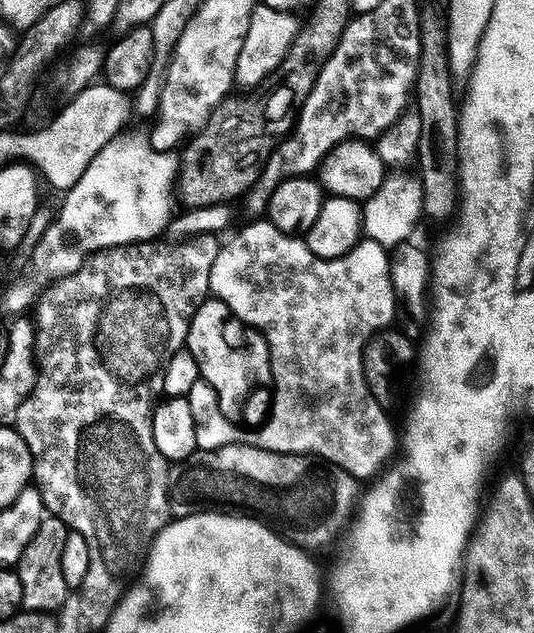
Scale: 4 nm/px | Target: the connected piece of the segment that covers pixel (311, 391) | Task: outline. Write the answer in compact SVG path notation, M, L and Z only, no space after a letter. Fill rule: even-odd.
M270 220L251 221L255 222L241 227L228 242L220 245L217 260L213 260L213 272L209 272L209 284L211 294L220 298L241 321L260 330L269 344L271 382L275 386L271 415L259 431L242 430L235 426L239 424L223 415L214 388L200 380L189 388L186 397L193 412L197 447L216 450L242 444L282 454L306 454L349 472L357 479L371 478L390 460L395 440L397 444L397 430L387 419L388 411L374 399L363 371L363 352L368 343L392 325L395 310L397 314L388 251L376 242L360 240L341 256L322 258L309 252L302 237L278 230Z

